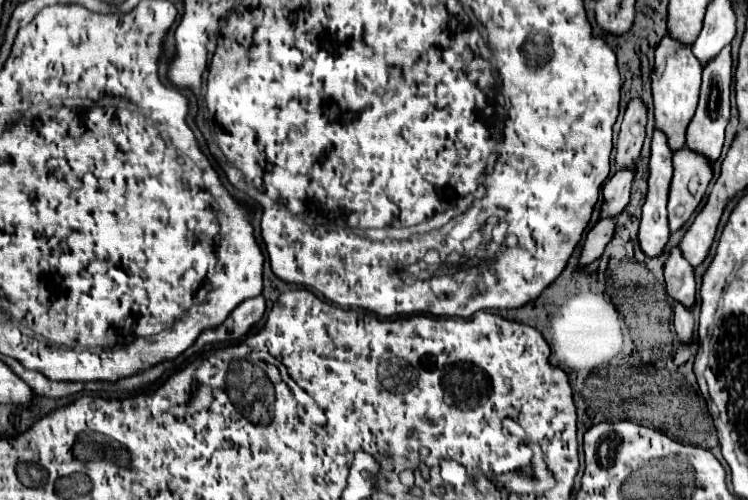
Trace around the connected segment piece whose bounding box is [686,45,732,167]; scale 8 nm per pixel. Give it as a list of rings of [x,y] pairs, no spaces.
[[[730,45],[720,51],[718,57],[714,57],[704,73],[702,73],[702,91],[700,91],[700,103],[696,109],[696,115],[692,117],[688,125],[688,141],[686,147],[696,149],[702,157],[708,159],[710,167],[716,163],[722,151],[724,143],[724,129],[730,119],[730,83],[732,83],[732,57],[730,57]]]

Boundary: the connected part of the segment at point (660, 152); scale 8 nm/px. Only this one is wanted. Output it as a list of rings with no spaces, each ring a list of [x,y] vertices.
[[[654,131],[652,137],[652,155],[650,155],[650,177],[648,177],[648,193],[646,201],[642,205],[642,217],[640,217],[640,231],[638,231],[638,241],[640,249],[646,257],[658,257],[670,237],[668,229],[668,213],[666,213],[666,201],[668,201],[668,187],[672,179],[672,151],[668,149],[666,137],[662,131]]]

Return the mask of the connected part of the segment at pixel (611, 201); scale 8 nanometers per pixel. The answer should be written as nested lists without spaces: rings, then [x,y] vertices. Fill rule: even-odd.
[[[624,169],[604,183],[602,187],[604,203],[600,207],[600,219],[612,219],[622,213],[622,209],[628,205],[630,199],[632,181],[634,181],[634,171]]]

